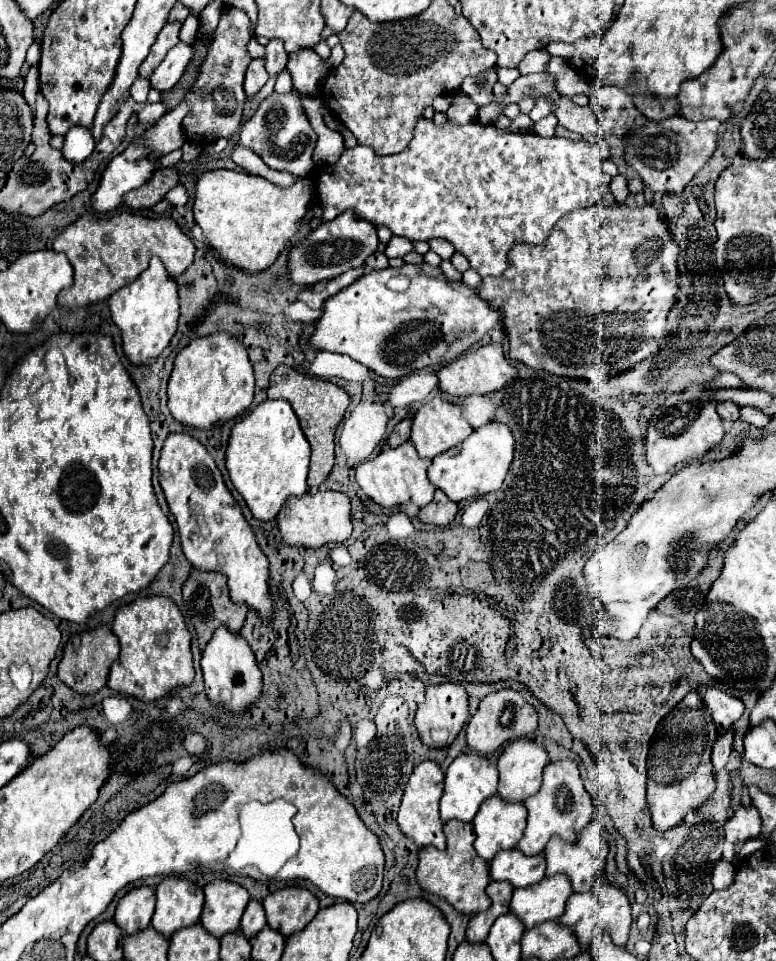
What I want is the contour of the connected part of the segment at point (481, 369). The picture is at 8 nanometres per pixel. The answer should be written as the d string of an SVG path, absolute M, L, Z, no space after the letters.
M488 344L452 360L444 368L440 368L436 374L440 380L442 392L450 396L472 396L472 394L490 394L490 392L502 390L510 380L516 378L516 366L512 366L512 362L504 358L502 344Z

